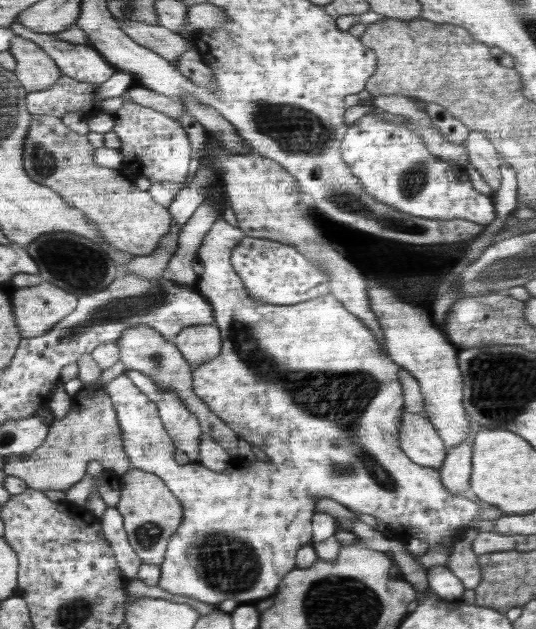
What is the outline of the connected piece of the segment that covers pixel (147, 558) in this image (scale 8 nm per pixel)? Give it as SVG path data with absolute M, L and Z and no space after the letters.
M131 469L122 475L120 499L117 503L123 518L123 529L142 564L160 565L163 562L171 535L183 521L183 505L155 474Z

